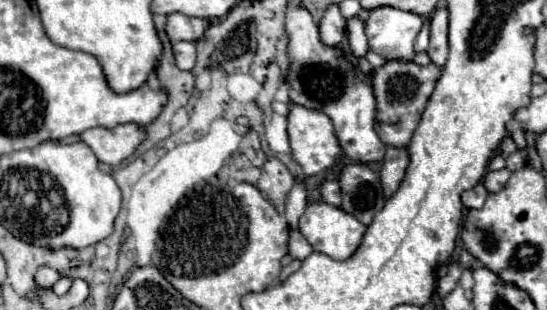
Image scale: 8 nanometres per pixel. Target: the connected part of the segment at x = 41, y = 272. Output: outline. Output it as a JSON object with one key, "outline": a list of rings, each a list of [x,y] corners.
{"outline":[[[40,267],[38,269],[38,273],[36,273],[36,283],[40,285],[40,287],[46,287],[46,289],[50,289],[58,279],[62,279],[62,275],[56,271],[56,269],[52,269],[52,267]]]}

